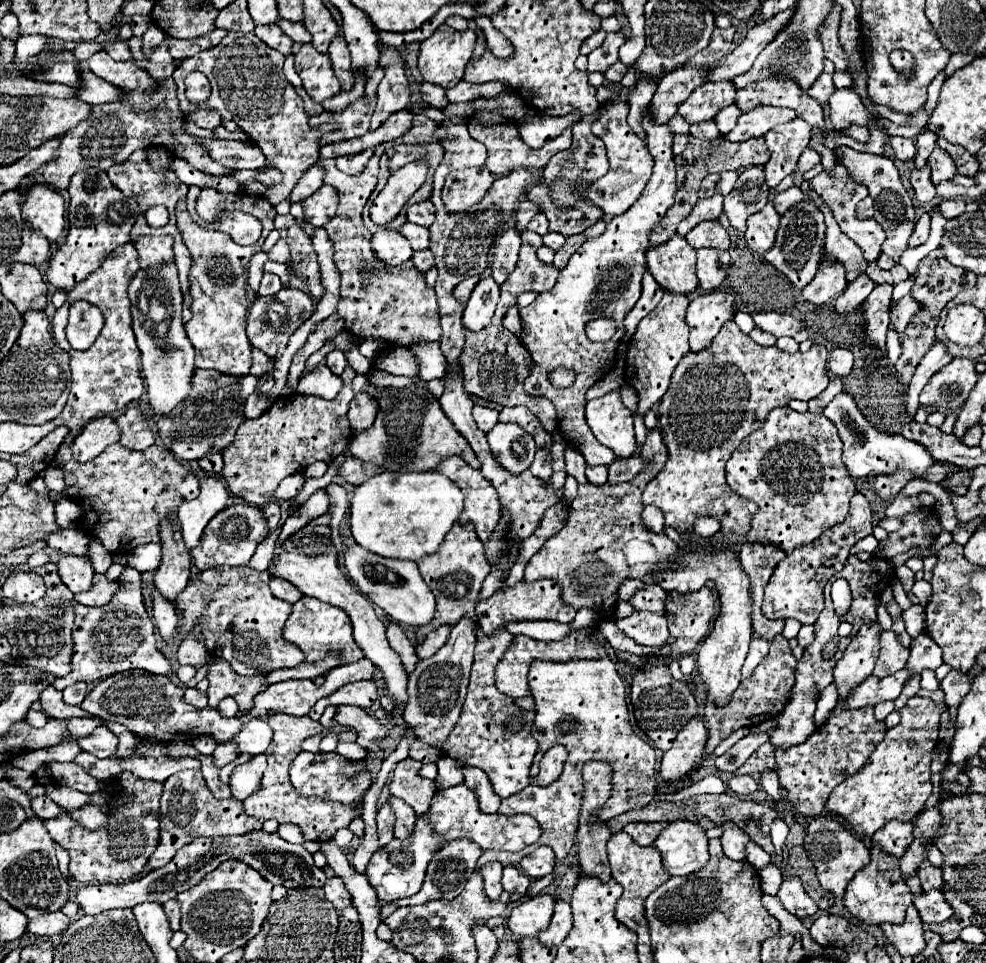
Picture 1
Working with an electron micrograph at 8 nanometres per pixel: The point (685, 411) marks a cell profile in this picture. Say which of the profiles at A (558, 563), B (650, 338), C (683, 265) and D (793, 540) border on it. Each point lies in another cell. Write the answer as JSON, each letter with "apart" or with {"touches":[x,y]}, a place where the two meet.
{"A":{"touches":[659,470]},"B":{"touches":[672,373]},"C":"apart","D":{"touches":[730,456]}}

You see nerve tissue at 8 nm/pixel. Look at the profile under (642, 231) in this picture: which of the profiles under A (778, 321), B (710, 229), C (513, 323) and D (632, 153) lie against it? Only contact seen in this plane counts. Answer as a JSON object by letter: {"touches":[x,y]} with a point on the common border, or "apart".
{"A":"apart","B":"apart","C":{"touches":[521,321]},"D":{"touches":[644,185]}}

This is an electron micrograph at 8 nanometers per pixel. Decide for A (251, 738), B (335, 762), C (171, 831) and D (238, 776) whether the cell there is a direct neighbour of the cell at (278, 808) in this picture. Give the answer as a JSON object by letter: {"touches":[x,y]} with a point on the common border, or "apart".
{"A":{"touches":[272,734]},"B":{"touches":[310,797]},"C":{"touches":[249,814]},"D":{"touches":[260,779]}}

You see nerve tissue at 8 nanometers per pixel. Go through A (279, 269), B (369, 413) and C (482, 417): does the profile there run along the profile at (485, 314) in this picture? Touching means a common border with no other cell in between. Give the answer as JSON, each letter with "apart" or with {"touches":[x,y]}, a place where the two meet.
{"A":"apart","B":"apart","C":"apart"}

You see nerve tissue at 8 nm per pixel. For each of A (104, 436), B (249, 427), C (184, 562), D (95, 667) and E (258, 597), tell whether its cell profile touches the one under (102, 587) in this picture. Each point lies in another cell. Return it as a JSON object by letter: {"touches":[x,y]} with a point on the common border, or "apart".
{"A":"apart","B":"apart","C":"apart","D":{"touches":[97,606]},"E":"apart"}

